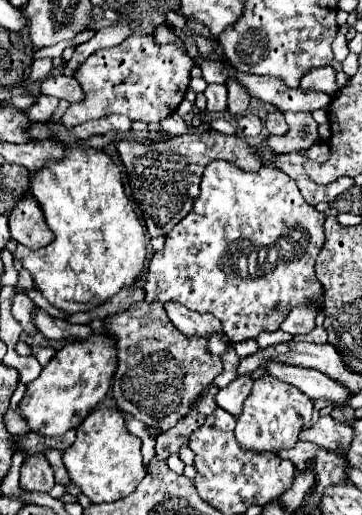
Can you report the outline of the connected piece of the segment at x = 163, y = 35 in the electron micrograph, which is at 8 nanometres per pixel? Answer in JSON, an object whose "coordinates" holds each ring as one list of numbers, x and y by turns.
{"coordinates":[[157,25,157,27,153,27,153,39,155,39,155,41,161,41,161,43,165,43,165,41,177,41,177,45,183,47,181,39,177,39,165,25]]}

